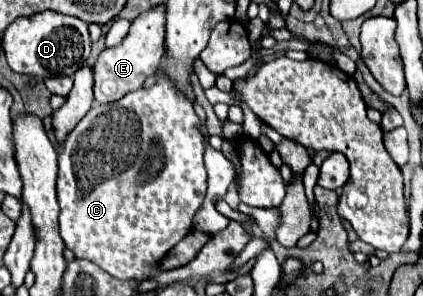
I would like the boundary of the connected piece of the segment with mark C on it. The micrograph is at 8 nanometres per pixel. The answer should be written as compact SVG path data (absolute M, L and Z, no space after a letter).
M159 70L157 84L151 88L139 88L139 90L125 94L123 98L113 104L93 104L93 108L85 114L85 118L67 134L63 152L59 154L59 178L57 178L57 198L61 206L59 214L59 226L61 226L61 238L65 242L65 248L69 248L75 258L91 260L93 264L101 266L105 272L119 280L145 280L157 270L159 260L175 246L179 244L189 232L195 212L201 208L207 192L207 172L203 166L203 134L201 134L203 122L197 118L193 104L181 94L177 94L175 86L165 78L165 74Z

